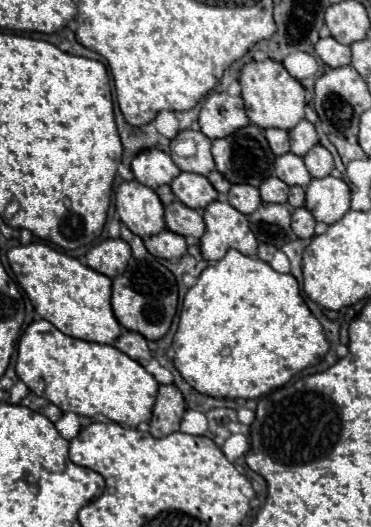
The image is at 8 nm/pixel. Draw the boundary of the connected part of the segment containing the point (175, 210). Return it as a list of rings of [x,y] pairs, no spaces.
[[[174,200],[164,208],[164,218],[166,218],[166,228],[180,234],[180,236],[194,236],[200,238],[204,234],[204,220],[198,210],[192,210],[184,206],[182,202]]]

